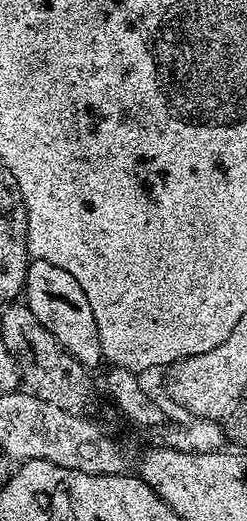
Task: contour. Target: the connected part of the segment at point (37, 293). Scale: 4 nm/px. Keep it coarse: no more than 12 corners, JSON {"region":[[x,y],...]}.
{"region":[[31,259],[24,302],[76,362],[103,363],[80,282]]}

